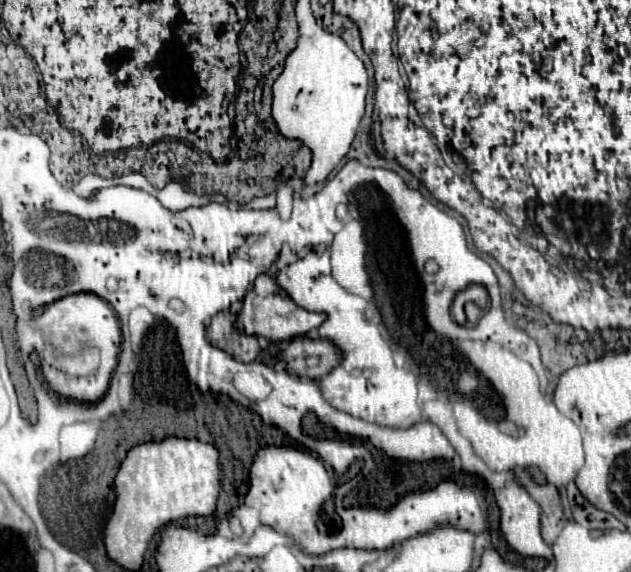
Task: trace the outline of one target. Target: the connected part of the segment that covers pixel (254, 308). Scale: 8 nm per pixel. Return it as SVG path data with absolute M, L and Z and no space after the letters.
M259 275L259 277L255 279L253 287L249 289L249 293L243 297L243 307L241 307L241 311L237 313L237 319L235 319L235 329L241 331L241 333L245 333L245 335L265 337L265 339L269 339L269 341L289 341L289 339L293 339L293 337L297 337L297 335L305 335L305 333L309 333L311 329L315 329L317 325L321 325L321 323L317 323L317 321L323 321L323 317L319 319L319 317L315 317L313 313L305 311L303 307L295 305L295 303L289 299L289 295L285 295L285 291L275 283L273 277L269 277L269 275Z

